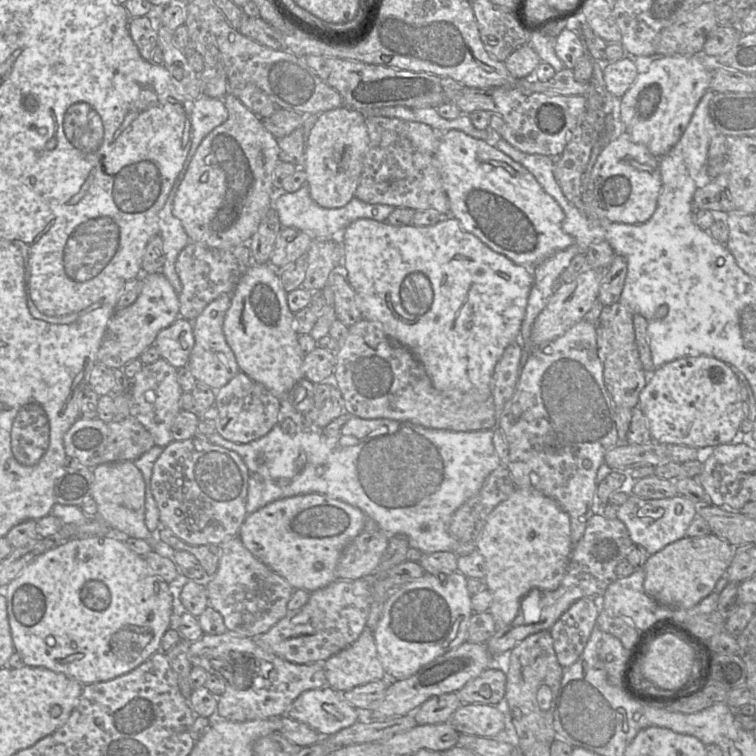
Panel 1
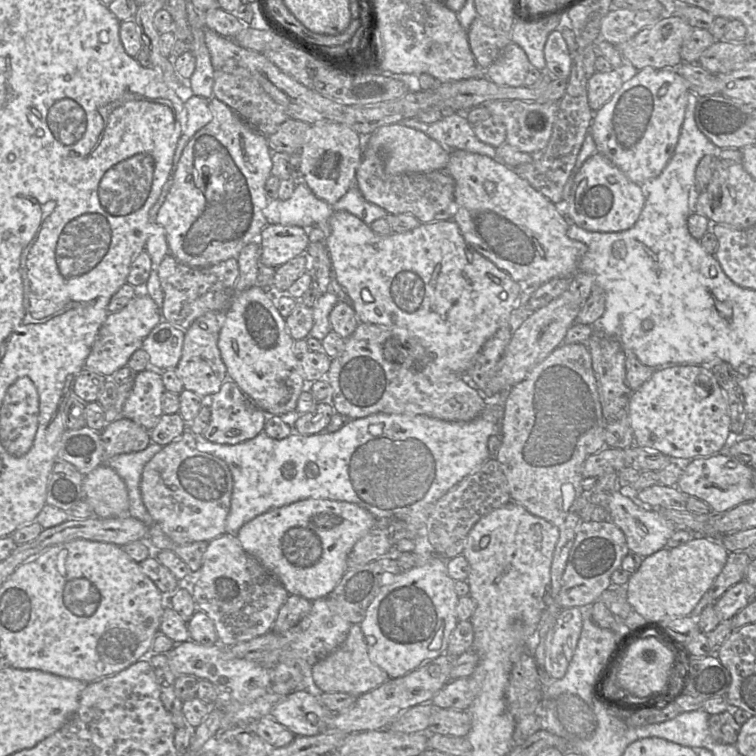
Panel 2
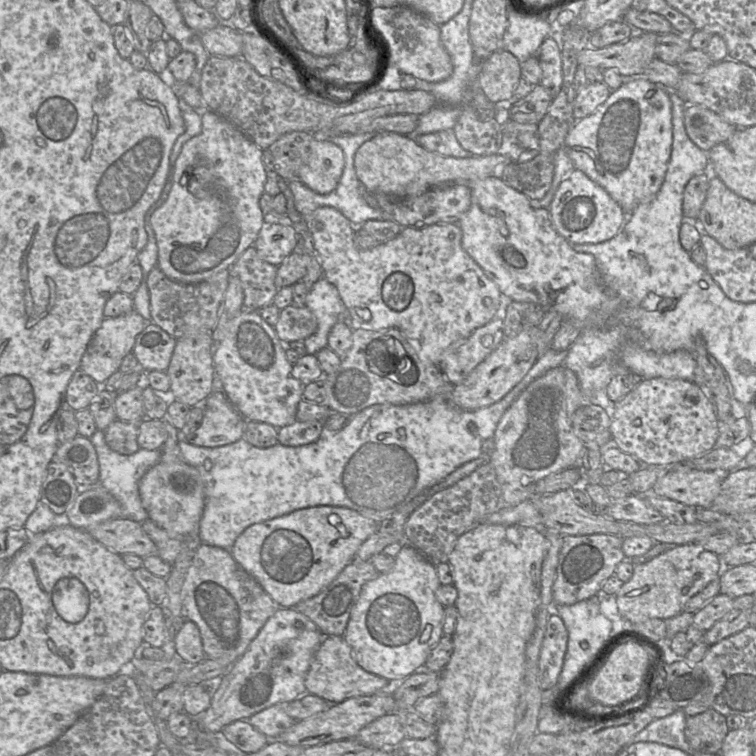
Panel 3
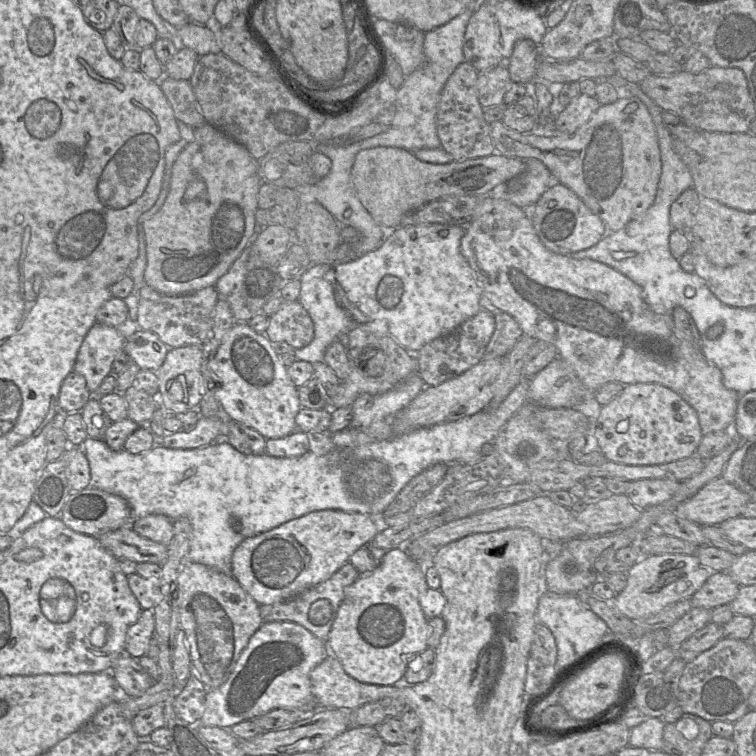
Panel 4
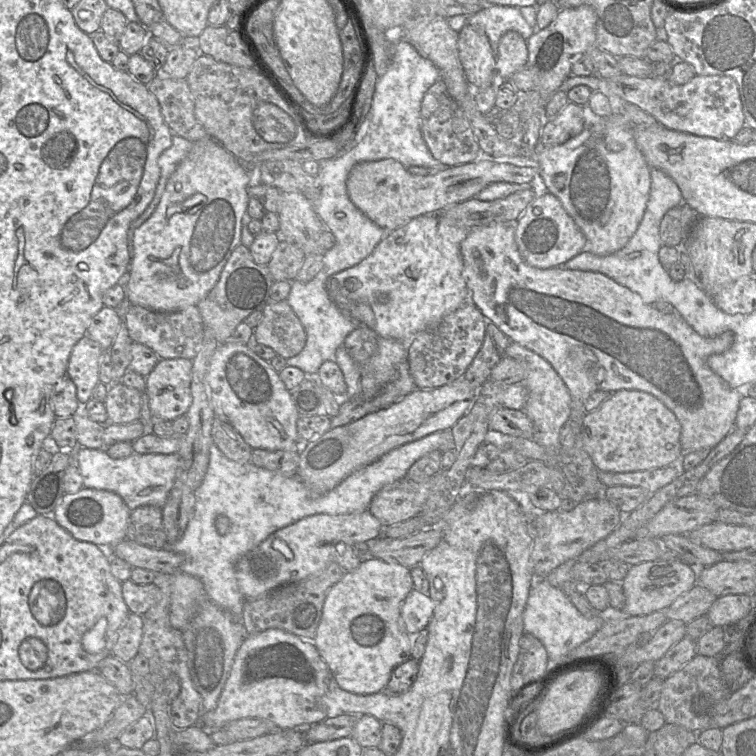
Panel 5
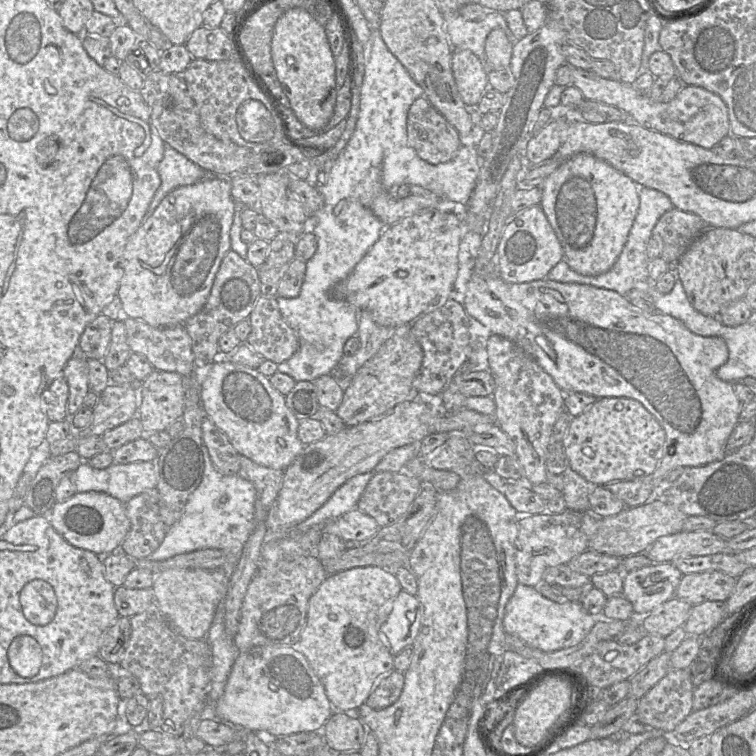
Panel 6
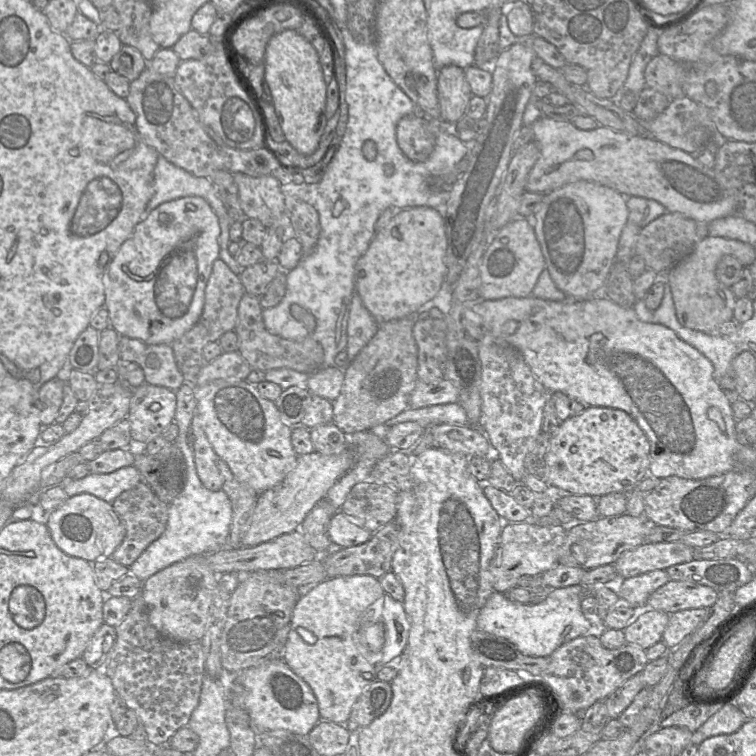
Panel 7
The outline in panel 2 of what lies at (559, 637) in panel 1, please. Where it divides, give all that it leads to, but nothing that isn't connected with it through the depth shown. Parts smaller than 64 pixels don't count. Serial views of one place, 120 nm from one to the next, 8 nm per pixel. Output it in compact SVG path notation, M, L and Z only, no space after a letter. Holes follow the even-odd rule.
M579 607L564 608L559 612L551 646L545 657L545 672L550 680L560 679L566 674L580 638L582 624Z

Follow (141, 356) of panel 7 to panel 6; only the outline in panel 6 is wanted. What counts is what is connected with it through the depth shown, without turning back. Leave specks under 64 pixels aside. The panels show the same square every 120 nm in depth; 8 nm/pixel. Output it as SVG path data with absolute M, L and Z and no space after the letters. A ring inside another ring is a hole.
M120 319L123 319L127 344L129 345L131 352L146 356L154 370L176 372L185 379L192 373L194 354L191 338L188 335L184 324L156 328L139 319Z

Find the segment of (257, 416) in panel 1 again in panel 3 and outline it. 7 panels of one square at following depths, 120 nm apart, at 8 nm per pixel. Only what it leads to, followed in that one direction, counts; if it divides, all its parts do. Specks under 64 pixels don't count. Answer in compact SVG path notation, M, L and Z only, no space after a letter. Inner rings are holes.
M216 388L204 401L204 418L200 427L189 431L185 427L179 431L179 441L199 447L220 447L242 439L247 420L231 404L224 392Z

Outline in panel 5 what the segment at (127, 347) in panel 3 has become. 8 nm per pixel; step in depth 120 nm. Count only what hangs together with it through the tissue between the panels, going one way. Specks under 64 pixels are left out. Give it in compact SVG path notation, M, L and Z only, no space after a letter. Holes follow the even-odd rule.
M88 335L73 347L67 366L67 375L76 386L77 399L84 405L91 399L94 387L99 383L99 359L104 350Z

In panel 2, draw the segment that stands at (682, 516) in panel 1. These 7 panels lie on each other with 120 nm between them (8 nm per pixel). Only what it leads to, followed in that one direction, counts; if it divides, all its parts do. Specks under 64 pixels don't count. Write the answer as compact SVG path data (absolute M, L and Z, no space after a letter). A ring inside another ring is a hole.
M618 490L612 492L607 510L611 521L624 533L629 551L643 557L664 548L678 529L657 510L639 507Z

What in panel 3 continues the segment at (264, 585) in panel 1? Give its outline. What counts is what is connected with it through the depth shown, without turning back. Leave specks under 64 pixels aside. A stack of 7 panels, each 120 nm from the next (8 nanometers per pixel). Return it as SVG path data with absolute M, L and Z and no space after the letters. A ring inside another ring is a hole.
M202 543L199 546L191 562L191 565L187 570L185 581L182 587L182 605L184 608L184 618L186 620L194 622L199 629L205 658L216 660L220 664L232 664L232 665L242 656L242 654L248 648L252 640L257 636L259 631L265 625L267 620L275 613L275 611L279 607L276 604L276 602L269 596L269 594L256 581L256 579L238 565L238 563L234 560L231 554L231 550L226 550L216 546L210 546L204 543Z

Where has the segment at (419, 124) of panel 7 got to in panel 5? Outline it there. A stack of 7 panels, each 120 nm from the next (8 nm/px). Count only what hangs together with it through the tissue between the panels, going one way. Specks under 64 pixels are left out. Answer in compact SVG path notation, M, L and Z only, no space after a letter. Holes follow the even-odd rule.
M438 79L424 94L421 103L421 132L432 156L443 165L470 163L479 159L482 151L469 121L449 95L442 79Z

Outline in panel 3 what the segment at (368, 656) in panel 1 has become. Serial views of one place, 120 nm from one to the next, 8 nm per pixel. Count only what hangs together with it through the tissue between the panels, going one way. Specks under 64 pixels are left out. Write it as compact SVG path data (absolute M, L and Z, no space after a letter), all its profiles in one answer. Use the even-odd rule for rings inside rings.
M327 636L314 655L307 672L307 692L321 697L330 704L338 704L350 698L369 696L388 686L386 678L365 671L356 662L350 646L343 636Z

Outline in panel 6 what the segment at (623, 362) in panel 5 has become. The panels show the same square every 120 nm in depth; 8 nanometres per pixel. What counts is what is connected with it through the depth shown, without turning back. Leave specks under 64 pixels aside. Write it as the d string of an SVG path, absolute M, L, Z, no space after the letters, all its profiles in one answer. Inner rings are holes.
M494 264L486 266L480 273L472 272L467 284L464 305L473 321L483 325L491 334L507 338L522 348L552 377L564 393L584 393L595 396L597 399L604 397L628 397L642 403L663 427L666 434L663 457L652 473L654 487L657 486L658 480L676 467L702 466L722 460L728 454L726 449L727 440L740 421L742 402L735 394L733 383L723 381L716 375L718 367L723 365L729 357L728 347L723 338L697 335L687 329L678 319L664 313L645 312L632 305L625 296L613 290L580 283L562 283L546 278L527 283L509 283L500 277L497 266Z

